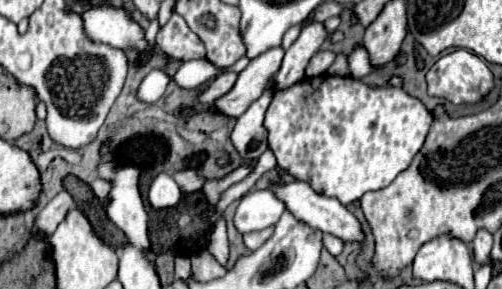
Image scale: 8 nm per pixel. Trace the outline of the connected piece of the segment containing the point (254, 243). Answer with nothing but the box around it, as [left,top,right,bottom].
[243,226,273,250]

